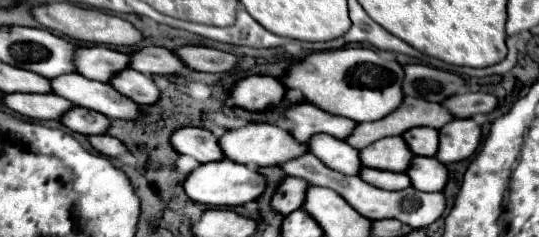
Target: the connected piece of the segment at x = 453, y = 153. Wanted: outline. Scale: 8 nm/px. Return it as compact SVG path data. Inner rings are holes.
M451 120L443 128L439 128L439 150L435 158L443 164L459 162L469 158L481 140L481 128L475 120Z

